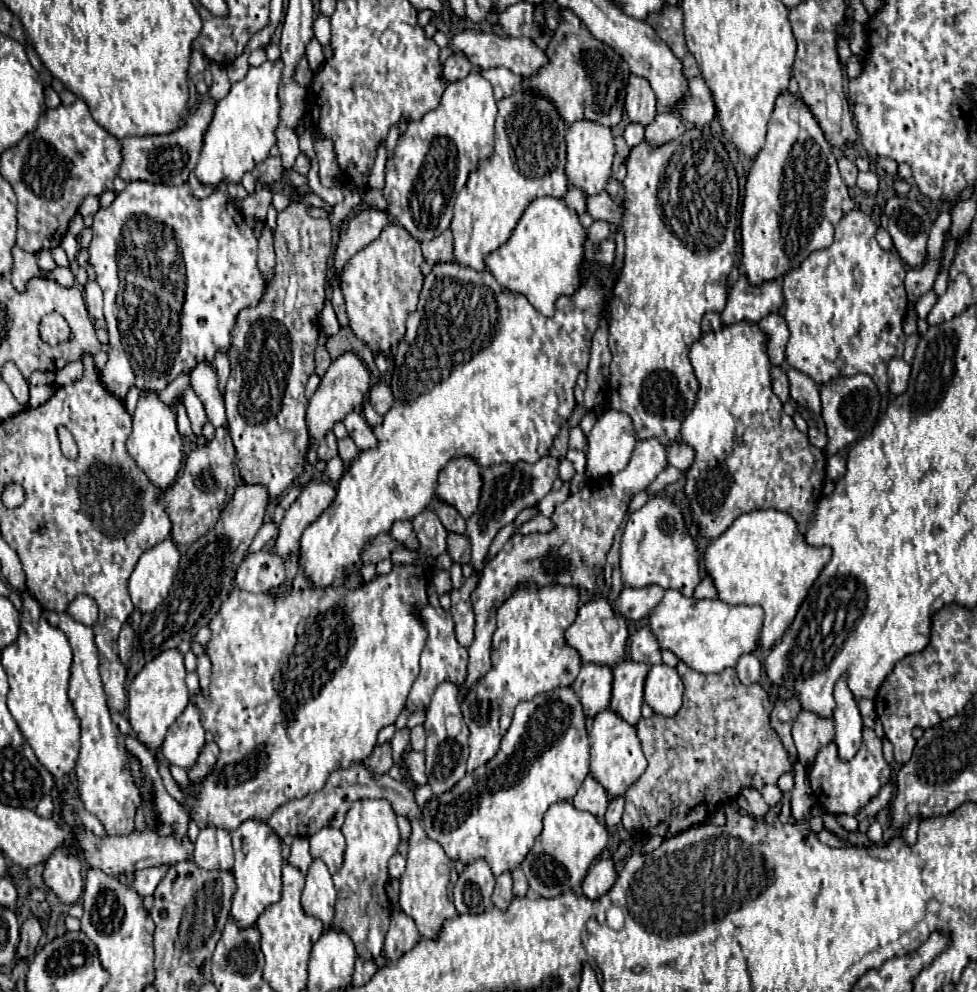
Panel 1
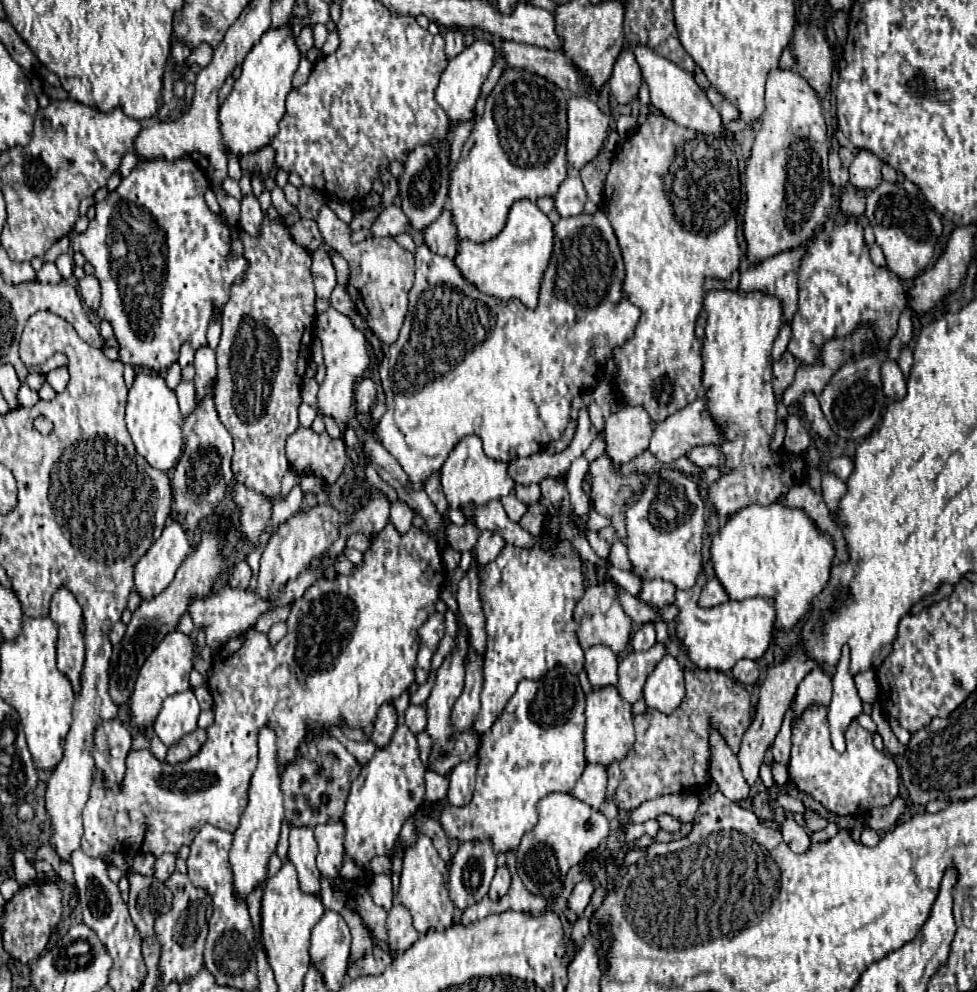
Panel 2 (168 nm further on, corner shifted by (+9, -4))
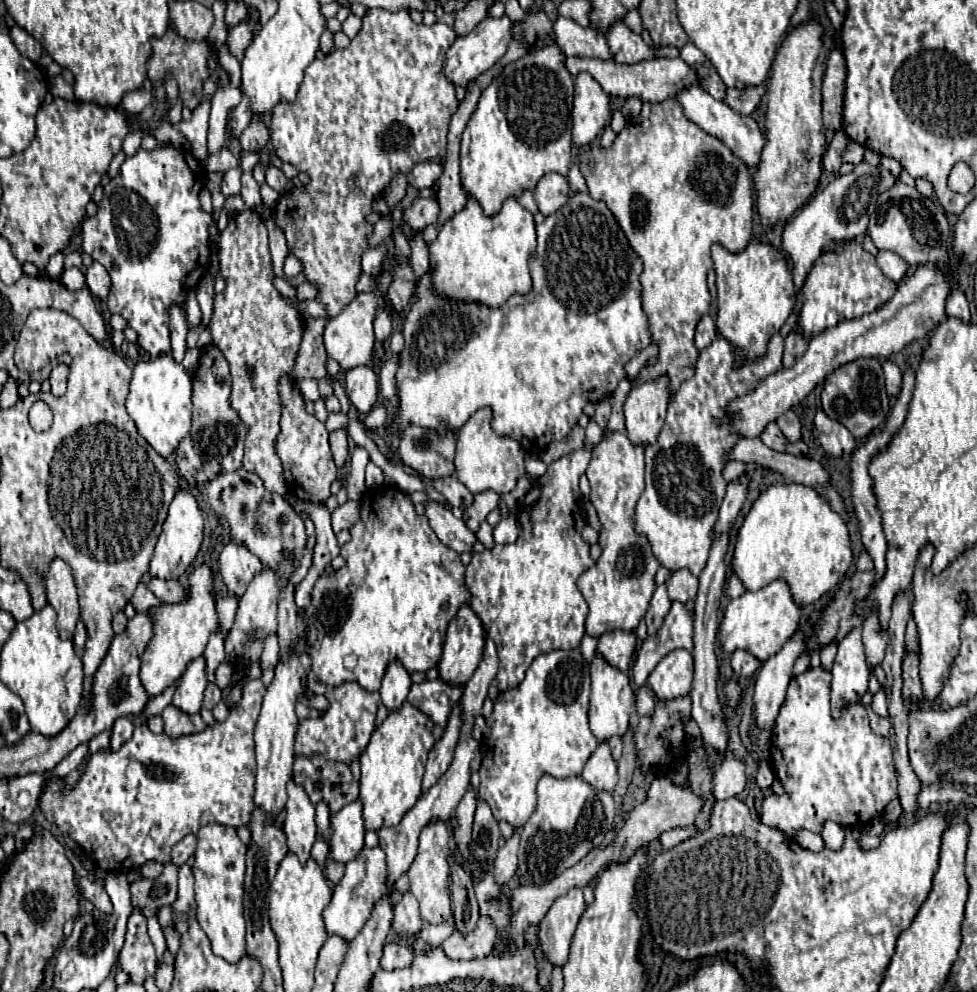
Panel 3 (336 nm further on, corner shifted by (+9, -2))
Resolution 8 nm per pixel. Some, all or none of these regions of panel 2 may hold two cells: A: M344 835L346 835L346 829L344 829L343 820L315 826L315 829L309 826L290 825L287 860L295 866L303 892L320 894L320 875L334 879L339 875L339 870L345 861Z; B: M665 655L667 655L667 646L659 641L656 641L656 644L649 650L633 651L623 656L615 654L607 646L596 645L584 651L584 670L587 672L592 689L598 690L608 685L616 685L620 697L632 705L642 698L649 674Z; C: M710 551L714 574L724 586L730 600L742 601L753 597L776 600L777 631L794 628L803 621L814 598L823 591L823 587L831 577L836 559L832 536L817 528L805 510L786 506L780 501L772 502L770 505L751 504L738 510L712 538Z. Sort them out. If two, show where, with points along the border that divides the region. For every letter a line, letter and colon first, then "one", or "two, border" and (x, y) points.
A: two, border (314, 829), (313, 836), (317, 845), (315, 864), (320, 874)
B: two, border (621, 656), (617, 665), (618, 679), (616, 684)
C: one

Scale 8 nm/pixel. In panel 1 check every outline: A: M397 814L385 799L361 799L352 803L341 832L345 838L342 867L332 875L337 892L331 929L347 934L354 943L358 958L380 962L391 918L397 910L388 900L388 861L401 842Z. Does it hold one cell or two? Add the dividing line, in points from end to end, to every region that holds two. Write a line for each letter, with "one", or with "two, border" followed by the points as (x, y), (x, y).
A: one

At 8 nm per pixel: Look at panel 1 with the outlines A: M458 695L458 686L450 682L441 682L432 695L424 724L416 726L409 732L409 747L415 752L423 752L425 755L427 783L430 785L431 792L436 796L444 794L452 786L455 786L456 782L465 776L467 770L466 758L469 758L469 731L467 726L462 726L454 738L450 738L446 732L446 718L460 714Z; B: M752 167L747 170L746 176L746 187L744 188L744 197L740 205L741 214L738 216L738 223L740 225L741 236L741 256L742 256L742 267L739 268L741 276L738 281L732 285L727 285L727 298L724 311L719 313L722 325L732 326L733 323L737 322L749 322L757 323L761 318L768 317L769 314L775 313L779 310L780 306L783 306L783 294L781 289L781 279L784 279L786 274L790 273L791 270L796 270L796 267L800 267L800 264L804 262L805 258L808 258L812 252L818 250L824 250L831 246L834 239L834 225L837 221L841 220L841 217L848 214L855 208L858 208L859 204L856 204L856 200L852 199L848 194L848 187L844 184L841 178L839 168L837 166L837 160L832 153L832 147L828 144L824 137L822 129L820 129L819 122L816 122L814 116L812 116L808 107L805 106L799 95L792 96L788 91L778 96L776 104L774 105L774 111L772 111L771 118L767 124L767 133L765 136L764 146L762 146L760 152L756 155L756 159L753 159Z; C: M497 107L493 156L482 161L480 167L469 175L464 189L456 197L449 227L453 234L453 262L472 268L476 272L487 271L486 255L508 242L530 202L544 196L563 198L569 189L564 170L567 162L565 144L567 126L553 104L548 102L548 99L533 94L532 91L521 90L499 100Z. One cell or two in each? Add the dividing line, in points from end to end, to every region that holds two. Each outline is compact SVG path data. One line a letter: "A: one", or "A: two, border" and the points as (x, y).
A: two, border (423, 725), (425, 735), (423, 751)
B: two, border (741, 275), (753, 286), (759, 285), (764, 281), (779, 280)
C: one

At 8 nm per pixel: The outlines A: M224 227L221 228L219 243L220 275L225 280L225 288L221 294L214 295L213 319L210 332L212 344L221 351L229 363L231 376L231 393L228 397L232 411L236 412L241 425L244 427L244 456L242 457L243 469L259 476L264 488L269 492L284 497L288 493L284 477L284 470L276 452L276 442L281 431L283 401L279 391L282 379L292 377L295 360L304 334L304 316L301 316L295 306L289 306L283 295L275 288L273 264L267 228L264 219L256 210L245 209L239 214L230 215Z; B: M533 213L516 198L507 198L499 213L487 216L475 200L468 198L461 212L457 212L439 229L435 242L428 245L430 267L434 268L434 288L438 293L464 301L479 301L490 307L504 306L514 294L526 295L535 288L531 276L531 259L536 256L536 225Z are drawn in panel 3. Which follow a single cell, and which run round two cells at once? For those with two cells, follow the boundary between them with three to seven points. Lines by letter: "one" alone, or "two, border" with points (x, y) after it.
A: one
B: one

